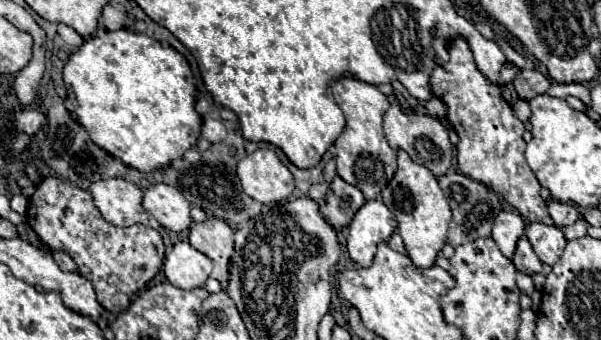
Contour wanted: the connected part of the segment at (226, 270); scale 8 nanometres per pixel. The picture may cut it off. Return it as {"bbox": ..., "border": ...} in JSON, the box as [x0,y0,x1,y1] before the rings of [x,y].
{"bbox":[190,217,234,285],"border":[[[208,217],[206,221],[192,225],[190,245],[212,259],[214,269],[210,275],[226,285],[230,275],[230,257],[234,251],[234,231],[226,225],[226,221]]]}

